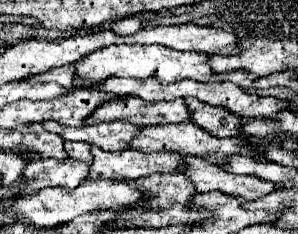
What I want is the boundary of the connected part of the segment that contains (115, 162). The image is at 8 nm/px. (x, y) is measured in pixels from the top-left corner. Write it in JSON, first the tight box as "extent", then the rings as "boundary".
{"extent":[87,148,185,178],"boundary":[[[93,148],[93,164],[89,166],[87,178],[143,178],[155,172],[183,172],[185,158],[181,154],[171,152],[153,152],[143,154],[133,148],[119,152],[105,152],[101,148]]]}

